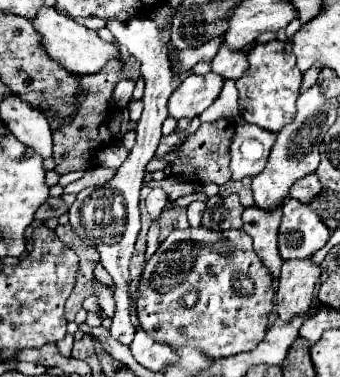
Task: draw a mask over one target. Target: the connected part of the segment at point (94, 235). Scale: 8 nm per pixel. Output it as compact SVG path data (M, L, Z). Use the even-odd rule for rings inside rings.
M132 16L130 20L108 20L106 28L114 34L116 44L124 50L128 50L132 56L136 56L142 64L142 78L146 82L144 86L144 110L142 110L142 118L136 124L136 144L132 148L132 152L128 154L126 162L118 168L116 176L102 184L102 186L94 186L94 188L84 188L74 204L70 206L68 214L70 214L70 226L74 228L74 232L86 242L92 244L98 254L100 254L100 264L102 268L112 276L114 280L114 300L116 300L116 312L112 318L112 326L110 332L112 336L120 342L120 344L130 344L132 336L136 332L136 328L132 326L130 320L130 272L128 272L128 264L134 252L134 244L140 232L140 212L138 212L138 196L140 196L140 188L144 184L144 176L146 176L146 164L152 160L154 150L162 138L160 134L160 126L166 120L168 112L164 112L168 96L174 92L172 88L172 80L174 74L170 72L170 64L168 64L168 52L170 52L170 24L172 24L172 16L168 18L168 26L158 26L156 20L146 18L146 16Z

